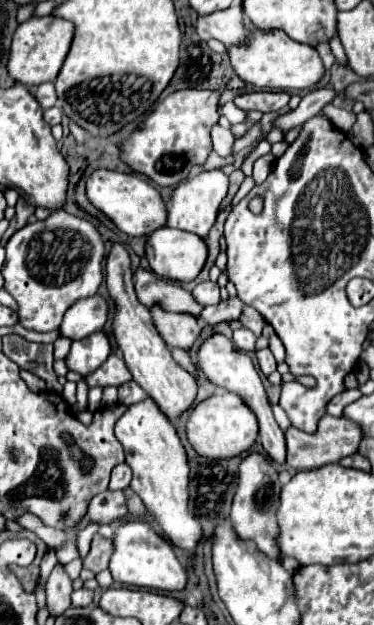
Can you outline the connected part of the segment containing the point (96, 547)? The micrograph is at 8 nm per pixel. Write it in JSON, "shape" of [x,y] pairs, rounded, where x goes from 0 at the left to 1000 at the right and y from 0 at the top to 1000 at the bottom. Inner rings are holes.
{"shape":[[[254,854],[249,867],[243,867],[243,880],[238,880],[233,893],[222,896],[222,909],[249,912],[254,918],[265,918],[270,912],[286,912],[302,877],[307,877],[302,864],[281,864],[265,854]]]}

